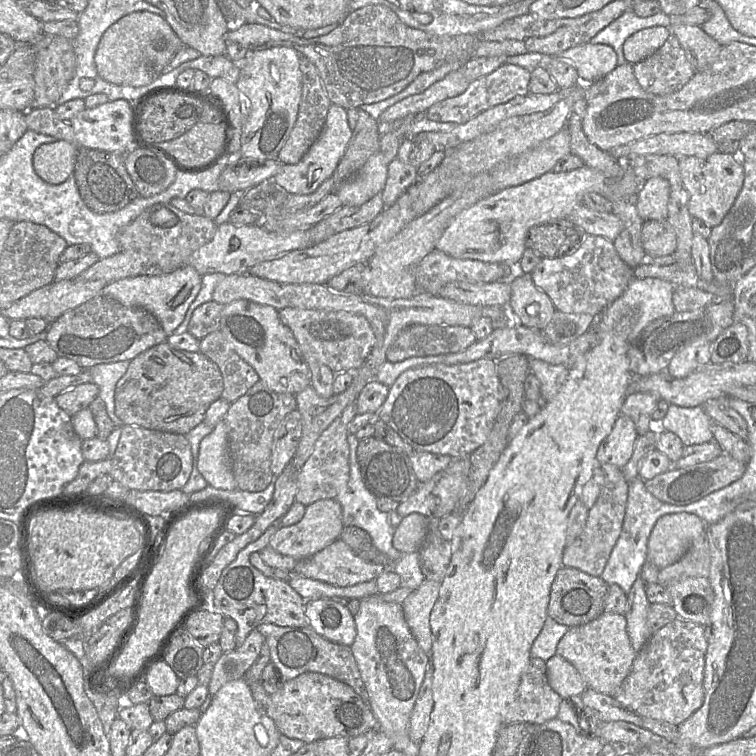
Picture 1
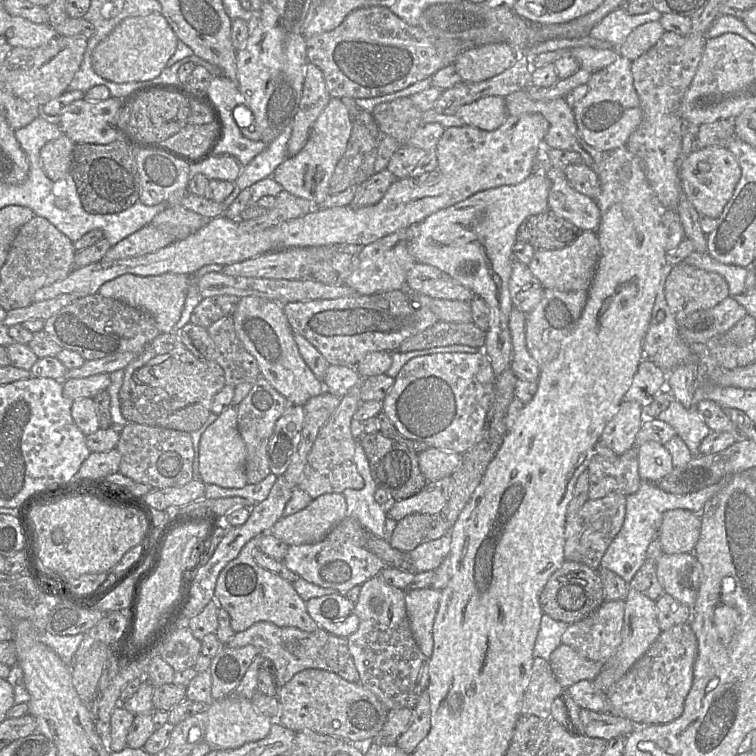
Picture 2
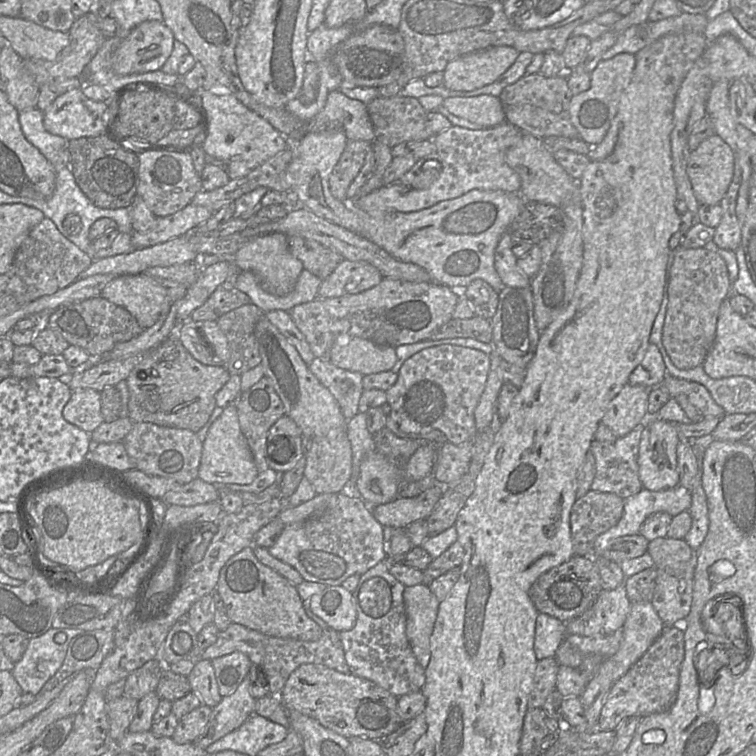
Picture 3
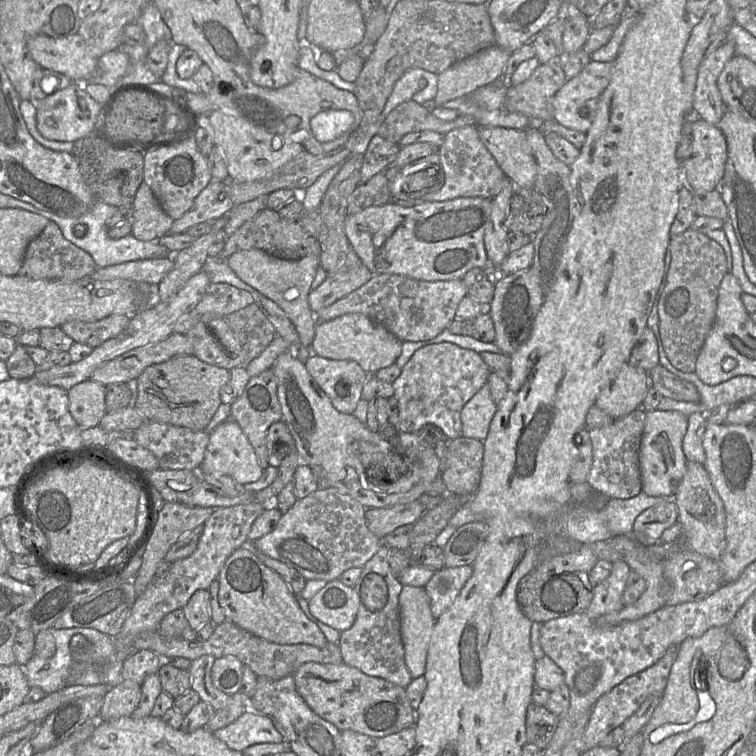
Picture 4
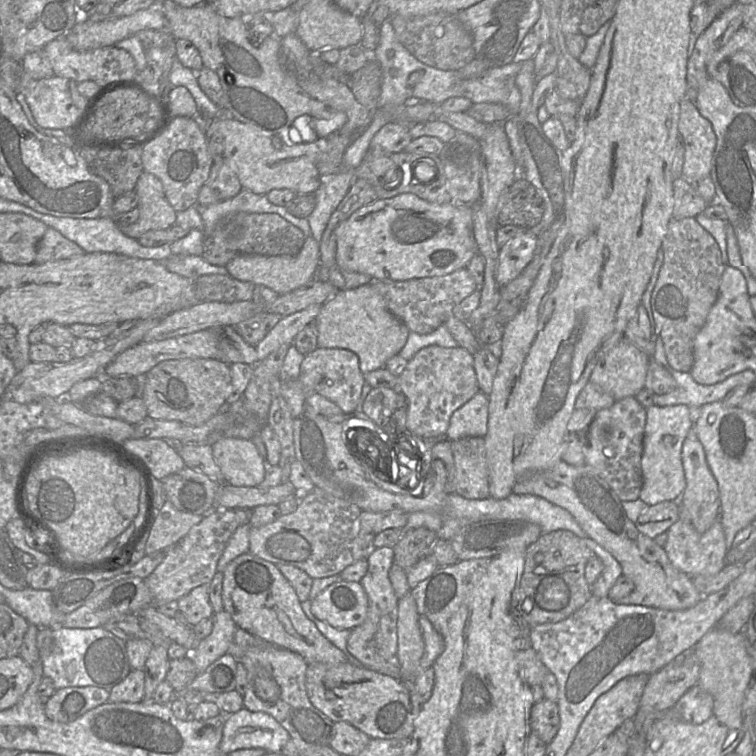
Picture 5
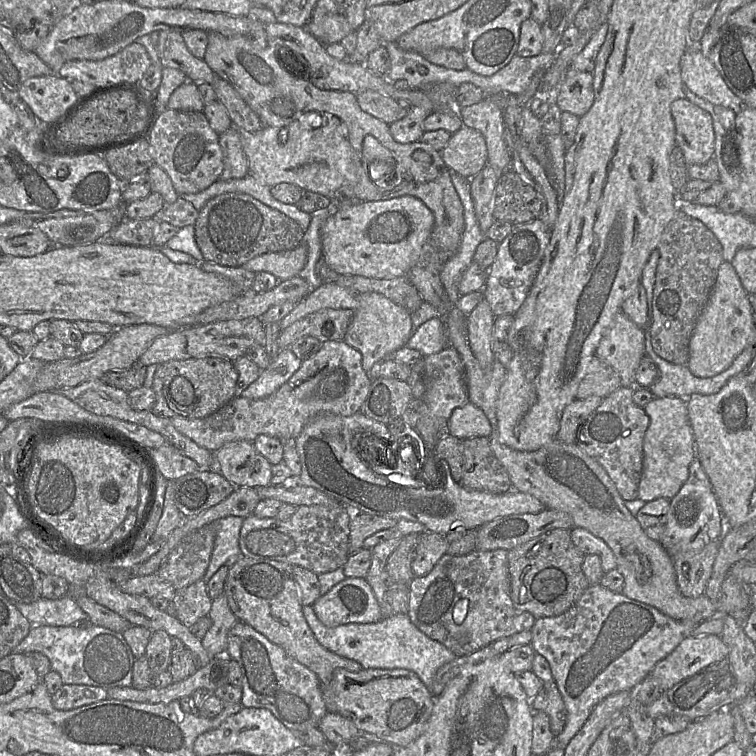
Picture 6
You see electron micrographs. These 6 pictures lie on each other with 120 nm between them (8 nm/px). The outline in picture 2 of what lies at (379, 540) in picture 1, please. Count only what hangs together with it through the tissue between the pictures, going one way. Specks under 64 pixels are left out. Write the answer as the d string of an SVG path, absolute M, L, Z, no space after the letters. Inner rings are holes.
M359 440L356 441L354 459L358 473L364 480L364 487L360 490L345 489L342 492L347 503L347 516L356 519L366 530L390 543L397 522L388 517L375 500L377 484L372 477L367 456Z

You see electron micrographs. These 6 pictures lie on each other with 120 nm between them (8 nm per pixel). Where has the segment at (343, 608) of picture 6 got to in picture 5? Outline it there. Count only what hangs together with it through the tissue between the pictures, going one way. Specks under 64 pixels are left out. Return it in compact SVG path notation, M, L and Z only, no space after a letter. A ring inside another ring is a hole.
M360 582L333 583L311 602L311 613L338 629L352 630L359 626L367 611L368 597Z

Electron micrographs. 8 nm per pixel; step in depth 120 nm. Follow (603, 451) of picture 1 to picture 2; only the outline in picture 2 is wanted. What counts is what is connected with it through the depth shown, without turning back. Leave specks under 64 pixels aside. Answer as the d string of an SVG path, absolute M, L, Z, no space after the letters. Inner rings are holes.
M624 400L605 426L600 442L620 456L635 446L636 436L646 419L645 409L635 401Z

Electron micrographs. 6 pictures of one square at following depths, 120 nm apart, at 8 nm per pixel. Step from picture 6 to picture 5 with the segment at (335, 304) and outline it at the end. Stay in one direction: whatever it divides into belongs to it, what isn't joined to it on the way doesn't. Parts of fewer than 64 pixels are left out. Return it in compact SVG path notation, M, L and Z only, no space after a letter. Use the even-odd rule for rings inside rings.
M313 304L299 312L284 316L256 346L258 361L264 360L284 344L293 345L299 331L307 325L314 325L320 310L321 305Z

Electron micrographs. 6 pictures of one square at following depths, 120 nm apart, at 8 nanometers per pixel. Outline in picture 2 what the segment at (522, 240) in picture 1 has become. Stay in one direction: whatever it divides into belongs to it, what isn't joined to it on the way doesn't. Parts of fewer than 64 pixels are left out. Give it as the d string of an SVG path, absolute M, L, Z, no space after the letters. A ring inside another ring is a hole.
M534 172L522 182L477 192L465 200L441 209L414 226L408 250L416 262L438 268L481 297L489 307L489 326L483 350L495 376L510 367L512 341L509 316L513 308L509 280L514 261L513 246L520 224L529 216L549 209L550 180Z

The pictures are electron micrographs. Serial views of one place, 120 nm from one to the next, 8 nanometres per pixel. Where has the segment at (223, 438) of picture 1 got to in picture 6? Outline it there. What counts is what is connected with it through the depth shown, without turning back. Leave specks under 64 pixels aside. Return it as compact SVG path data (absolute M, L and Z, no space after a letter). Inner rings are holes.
M239 440L225 444L214 453L214 467L236 487L271 485L272 464L253 442Z

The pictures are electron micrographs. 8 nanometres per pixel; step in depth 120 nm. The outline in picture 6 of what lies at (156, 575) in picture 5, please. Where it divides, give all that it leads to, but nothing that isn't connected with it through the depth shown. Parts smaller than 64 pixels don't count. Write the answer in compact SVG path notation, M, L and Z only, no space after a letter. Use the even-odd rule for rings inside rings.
M212 523L191 532L169 553L156 574L176 590L203 579L211 559L215 536Z

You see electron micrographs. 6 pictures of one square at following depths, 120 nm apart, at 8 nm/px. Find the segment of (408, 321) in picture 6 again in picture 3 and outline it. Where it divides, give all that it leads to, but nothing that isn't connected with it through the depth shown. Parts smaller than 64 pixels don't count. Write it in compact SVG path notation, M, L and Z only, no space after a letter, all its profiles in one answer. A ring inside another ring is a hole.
M342 335L332 346L328 361L363 376L390 371L397 362L392 346L377 345L367 339Z

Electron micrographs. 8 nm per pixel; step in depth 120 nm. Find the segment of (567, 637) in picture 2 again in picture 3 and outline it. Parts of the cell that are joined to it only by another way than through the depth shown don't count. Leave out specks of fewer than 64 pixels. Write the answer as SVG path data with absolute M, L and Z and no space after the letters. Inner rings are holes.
M624 583L613 590L603 589L589 609L566 623L566 635L613 634L622 629L630 606Z

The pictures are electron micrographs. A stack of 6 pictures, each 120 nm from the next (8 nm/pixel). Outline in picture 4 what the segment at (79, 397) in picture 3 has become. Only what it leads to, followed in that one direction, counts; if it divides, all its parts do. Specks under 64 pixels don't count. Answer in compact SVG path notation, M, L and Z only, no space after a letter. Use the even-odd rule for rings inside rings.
M91 379L68 390L69 411L81 428L98 426L106 412L106 386Z

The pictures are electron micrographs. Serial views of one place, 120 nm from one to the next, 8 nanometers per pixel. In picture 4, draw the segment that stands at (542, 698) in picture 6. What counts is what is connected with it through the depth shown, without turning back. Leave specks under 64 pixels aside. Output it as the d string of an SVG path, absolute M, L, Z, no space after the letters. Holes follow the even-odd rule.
M531 702L526 712L526 741L545 750L553 738L559 718L545 706Z

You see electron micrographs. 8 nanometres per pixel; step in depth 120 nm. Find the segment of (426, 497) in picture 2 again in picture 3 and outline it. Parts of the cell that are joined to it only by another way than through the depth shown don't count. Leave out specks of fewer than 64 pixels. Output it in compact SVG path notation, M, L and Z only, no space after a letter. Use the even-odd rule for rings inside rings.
M437 483L412 498L396 497L392 502L377 505L372 515L382 525L405 529L409 524L427 519L444 493L447 483Z

